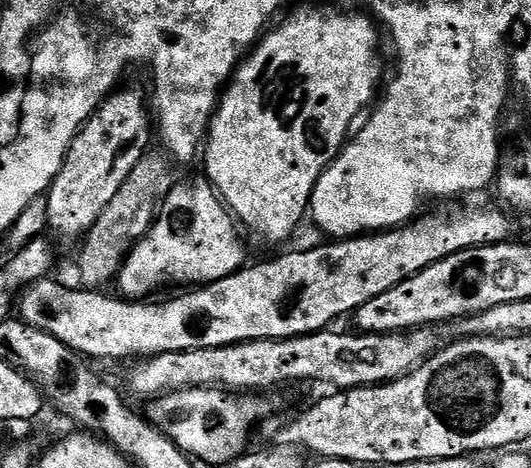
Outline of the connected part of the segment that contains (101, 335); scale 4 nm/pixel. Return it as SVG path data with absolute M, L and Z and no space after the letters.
M455 206L448 214L426 214L393 230L364 232L354 238L328 241L328 246L315 246L312 250L283 254L272 262L259 262L256 266L244 265L235 274L190 289L193 291L189 294L163 303L151 302L155 300L124 300L119 296L110 298L105 294L107 292L96 292L94 289L70 290L69 287L54 282L54 277L48 276L28 286L18 295L17 314L33 328L56 337L61 344L75 350L87 360L146 360L169 352L221 348L236 346L239 342L318 334L320 330L328 329L334 318L339 318L342 314L354 315L361 304L369 304L373 296L381 296L381 292L397 288L397 284L417 276L417 272L429 268L429 264L437 264L462 250L472 250L475 246L493 242L506 242L512 237L510 220L495 206Z

